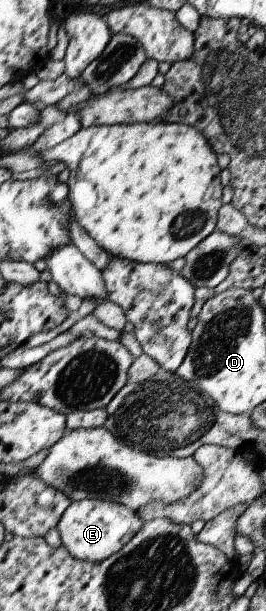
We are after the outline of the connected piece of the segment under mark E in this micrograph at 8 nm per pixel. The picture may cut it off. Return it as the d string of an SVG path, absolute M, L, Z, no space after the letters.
M79 500L72 502L64 511L58 524L63 546L75 559L100 562L117 553L136 536L142 528L142 522L136 512L127 506L105 500Z

